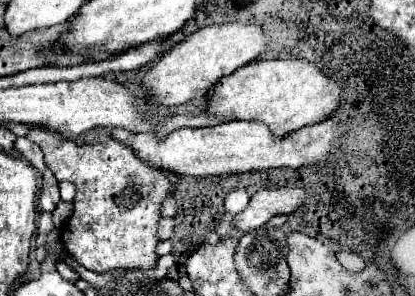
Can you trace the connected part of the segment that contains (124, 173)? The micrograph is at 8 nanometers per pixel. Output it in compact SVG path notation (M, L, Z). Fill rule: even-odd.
M31 127L27 139L37 143L45 153L45 163L57 177L57 181L71 181L77 185L75 207L71 219L61 227L61 243L65 243L67 253L85 269L105 273L115 267L143 267L151 269L157 263L157 225L161 219L161 205L167 195L171 195L171 179L167 171L155 169L143 163L133 149L111 139L101 137L93 145L77 145L71 139L65 139L53 131L45 131L39 127Z

